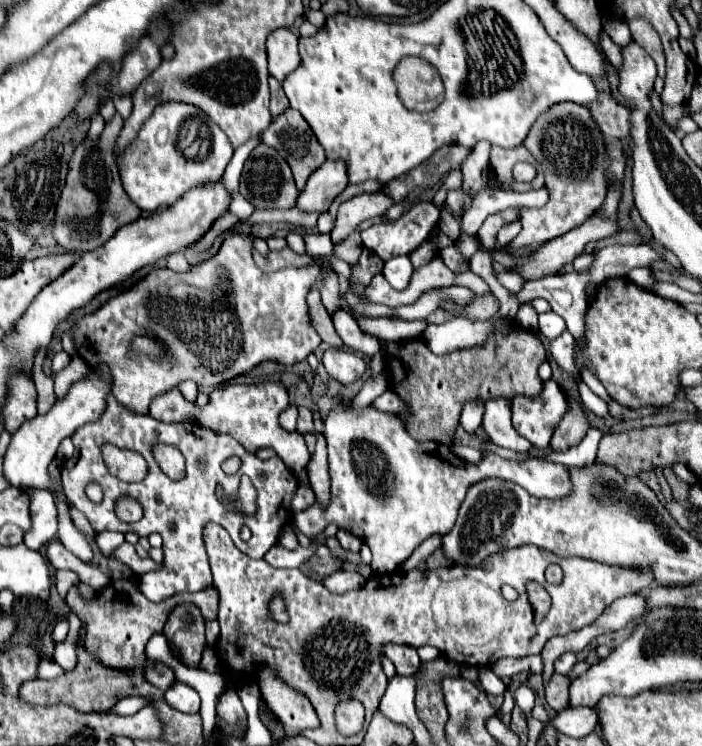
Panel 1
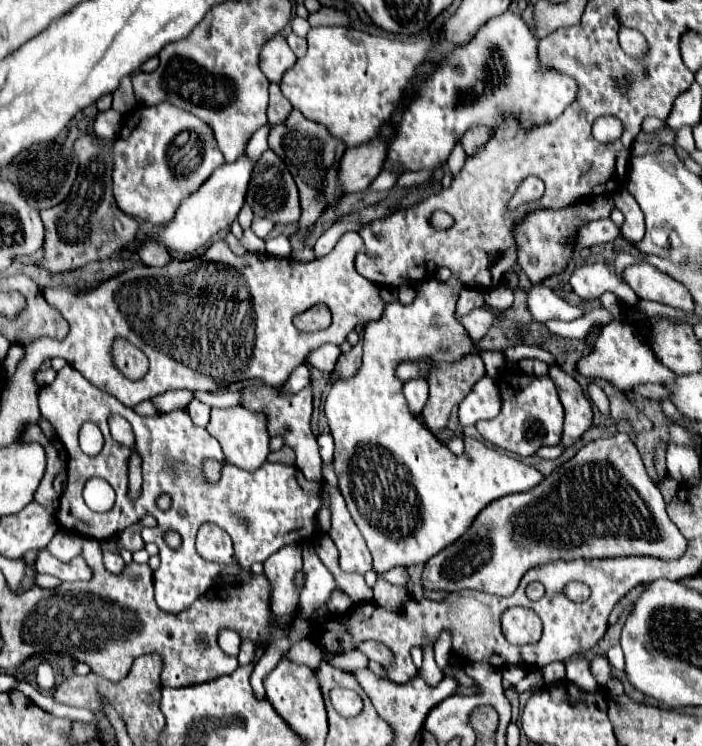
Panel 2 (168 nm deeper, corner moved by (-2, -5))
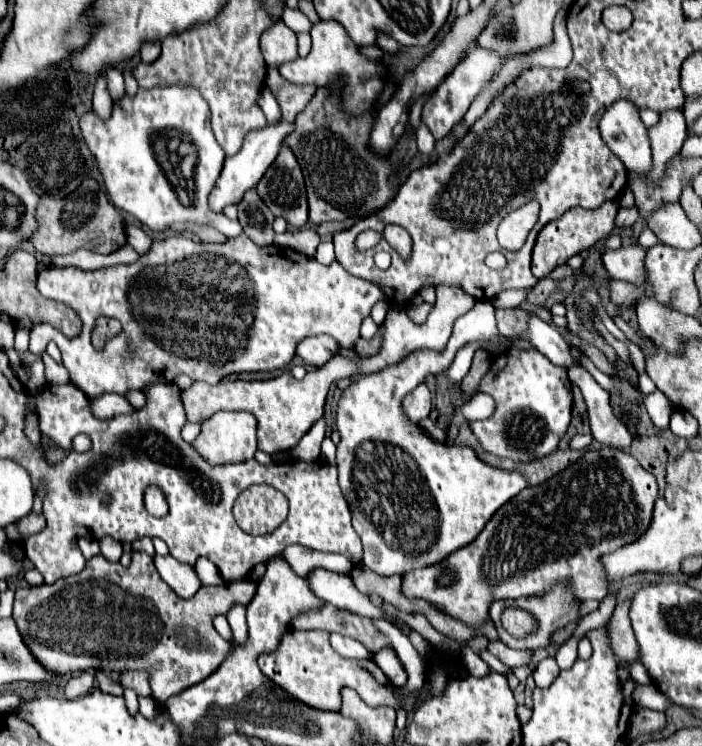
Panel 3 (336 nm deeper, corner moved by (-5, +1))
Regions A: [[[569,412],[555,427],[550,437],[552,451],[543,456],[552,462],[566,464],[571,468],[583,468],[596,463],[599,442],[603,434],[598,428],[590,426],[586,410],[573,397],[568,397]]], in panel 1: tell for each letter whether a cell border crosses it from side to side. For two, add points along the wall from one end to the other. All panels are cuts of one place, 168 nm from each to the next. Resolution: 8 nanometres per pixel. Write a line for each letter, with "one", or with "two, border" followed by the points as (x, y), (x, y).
A: two, border (590, 426), (580, 441), (574, 446), (562, 451), (552, 451)

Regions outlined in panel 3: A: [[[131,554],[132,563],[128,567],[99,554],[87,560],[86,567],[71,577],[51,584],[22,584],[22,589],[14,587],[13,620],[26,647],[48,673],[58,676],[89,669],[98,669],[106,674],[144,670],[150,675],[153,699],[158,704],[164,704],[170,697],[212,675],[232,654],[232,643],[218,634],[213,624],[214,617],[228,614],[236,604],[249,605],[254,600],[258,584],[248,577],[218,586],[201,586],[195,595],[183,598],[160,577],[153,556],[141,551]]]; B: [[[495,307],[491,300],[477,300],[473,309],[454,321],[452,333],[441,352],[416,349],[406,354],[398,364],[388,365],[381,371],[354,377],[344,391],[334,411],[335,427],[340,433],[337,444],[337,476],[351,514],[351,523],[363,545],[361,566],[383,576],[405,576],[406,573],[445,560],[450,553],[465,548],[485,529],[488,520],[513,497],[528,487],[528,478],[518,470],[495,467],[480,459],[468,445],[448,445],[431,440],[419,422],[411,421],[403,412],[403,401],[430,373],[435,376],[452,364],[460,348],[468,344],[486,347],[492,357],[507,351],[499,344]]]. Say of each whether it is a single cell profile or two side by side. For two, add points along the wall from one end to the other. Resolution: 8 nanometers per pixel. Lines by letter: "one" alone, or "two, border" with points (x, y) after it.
A: one
B: one

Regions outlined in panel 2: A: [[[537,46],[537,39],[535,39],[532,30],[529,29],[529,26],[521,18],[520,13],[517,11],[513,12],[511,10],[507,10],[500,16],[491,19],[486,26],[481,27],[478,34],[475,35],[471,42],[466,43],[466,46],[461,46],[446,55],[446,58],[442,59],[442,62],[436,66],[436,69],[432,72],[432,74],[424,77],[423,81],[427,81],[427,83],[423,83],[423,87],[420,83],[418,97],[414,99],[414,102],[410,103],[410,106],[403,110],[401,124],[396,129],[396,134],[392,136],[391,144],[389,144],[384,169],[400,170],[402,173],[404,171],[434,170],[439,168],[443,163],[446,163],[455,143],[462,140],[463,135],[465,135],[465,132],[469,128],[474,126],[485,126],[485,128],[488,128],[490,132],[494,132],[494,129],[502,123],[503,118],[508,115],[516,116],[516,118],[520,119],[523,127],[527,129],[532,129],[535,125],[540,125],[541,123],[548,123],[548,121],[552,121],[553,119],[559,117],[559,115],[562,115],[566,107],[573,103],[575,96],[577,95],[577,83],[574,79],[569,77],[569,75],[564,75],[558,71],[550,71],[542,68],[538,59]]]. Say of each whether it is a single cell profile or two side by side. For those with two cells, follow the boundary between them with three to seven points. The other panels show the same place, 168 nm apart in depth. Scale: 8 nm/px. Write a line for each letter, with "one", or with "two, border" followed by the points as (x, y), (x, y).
A: one

